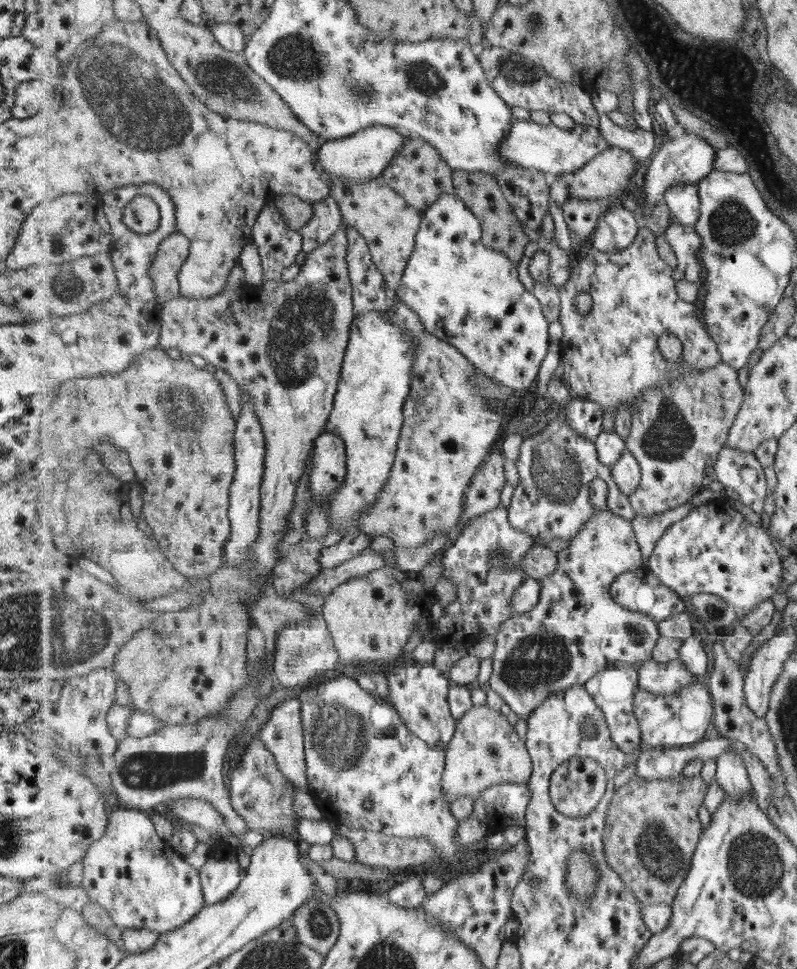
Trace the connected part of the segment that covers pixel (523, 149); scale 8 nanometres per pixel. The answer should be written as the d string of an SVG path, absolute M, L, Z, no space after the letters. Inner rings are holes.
M516 120L509 129L507 140L500 144L501 158L505 158L505 162L514 167L537 169L552 178L566 173L575 174L575 171L583 168L595 156L610 148L602 136L597 126L576 124L575 128L565 129L553 122L541 125L531 120Z

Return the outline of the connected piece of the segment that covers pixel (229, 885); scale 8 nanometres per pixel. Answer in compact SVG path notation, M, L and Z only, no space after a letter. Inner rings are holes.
M208 859L200 869L207 905L227 900L240 887L246 870L237 862Z

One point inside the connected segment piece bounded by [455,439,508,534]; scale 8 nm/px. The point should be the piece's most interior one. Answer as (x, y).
(484, 494)

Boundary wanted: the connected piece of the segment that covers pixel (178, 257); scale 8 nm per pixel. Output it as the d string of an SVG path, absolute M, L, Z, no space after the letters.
M181 232L173 233L161 243L148 274L159 295L157 307L163 308L165 303L181 295L179 275L190 254L190 246L189 237Z

